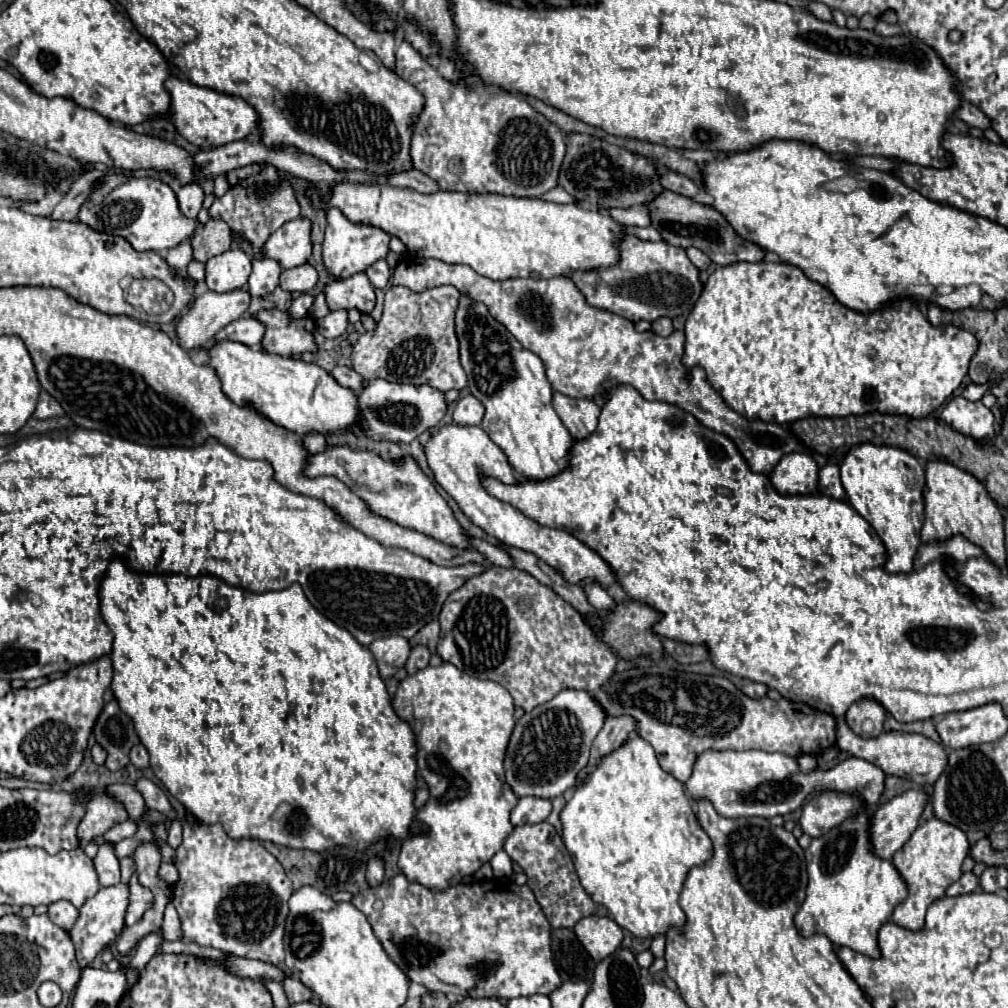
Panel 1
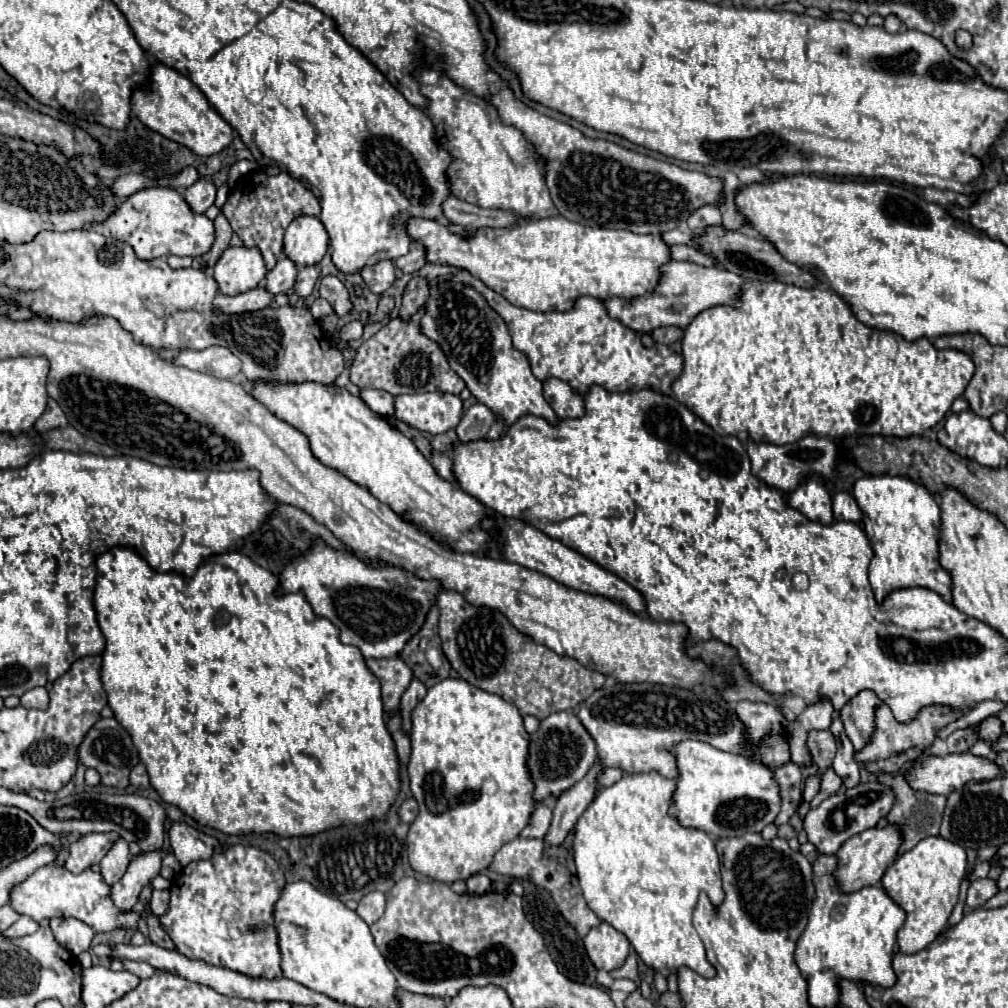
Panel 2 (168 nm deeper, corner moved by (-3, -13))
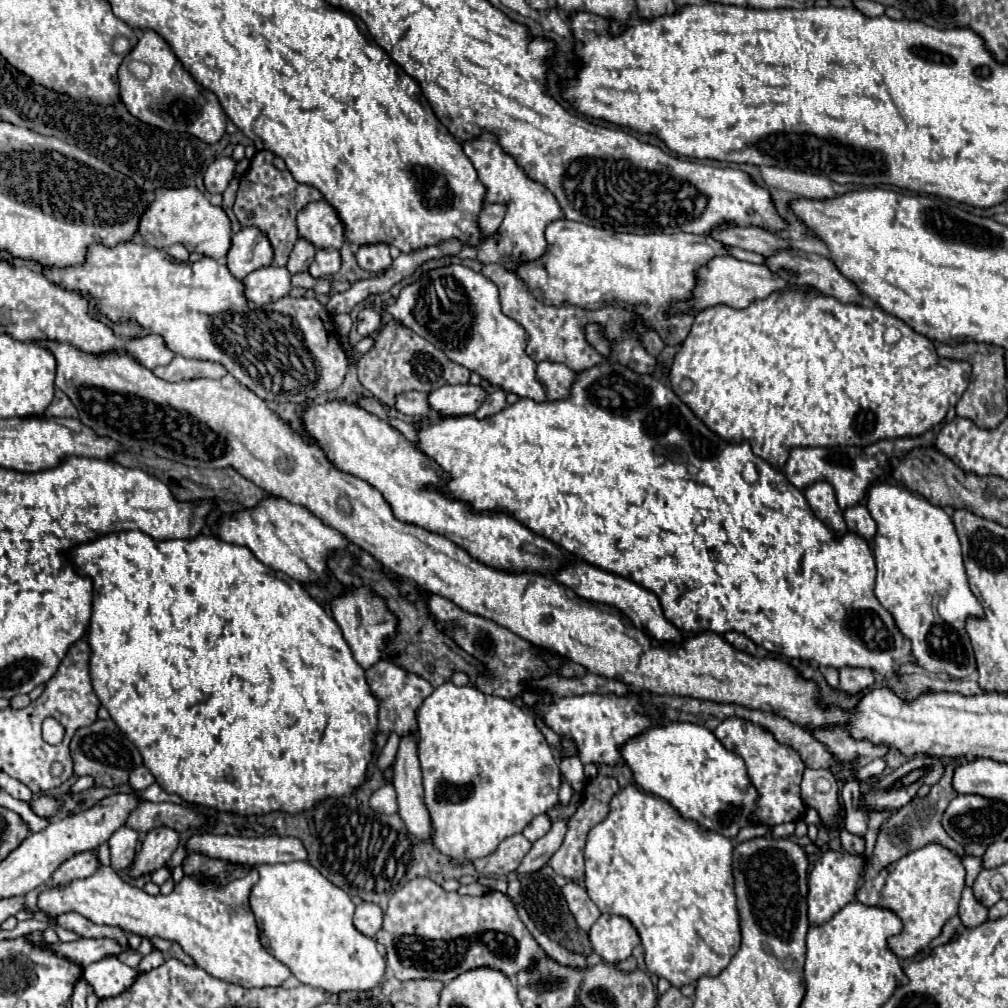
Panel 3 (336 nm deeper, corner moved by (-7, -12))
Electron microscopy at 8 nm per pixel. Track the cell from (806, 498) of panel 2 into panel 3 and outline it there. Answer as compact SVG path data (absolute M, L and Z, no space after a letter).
M816 481L814 485L806 487L804 497L808 501L808 505L812 507L814 515L826 523L830 529L834 529L838 535L846 533L846 523L842 517L842 509L836 503L836 495L832 491L832 487L824 481Z

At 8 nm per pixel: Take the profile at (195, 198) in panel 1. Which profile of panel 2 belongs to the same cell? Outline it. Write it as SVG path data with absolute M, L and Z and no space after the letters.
M200 178L198 182L194 182L192 186L186 188L184 198L192 206L194 212L204 214L216 200L216 186L210 178Z

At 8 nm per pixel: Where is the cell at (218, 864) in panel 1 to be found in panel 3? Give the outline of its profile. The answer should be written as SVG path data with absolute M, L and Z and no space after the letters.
M100 867L94 875L86 879L74 879L66 885L56 885L48 891L42 891L38 895L38 909L42 909L50 917L76 911L84 915L86 919L90 919L92 923L120 927L124 933L136 933L140 937L158 935L162 939L176 941L196 961L198 967L206 969L210 975L218 979L224 979L240 987L268 987L268 985L278 987L290 977L290 971L288 967L284 967L284 963L276 961L260 943L260 931L258 931L258 925L250 907L250 891L256 885L256 881L258 881L256 867L250 867L248 875L240 879L232 879L226 885L218 885L214 877L196 873L196 875L184 875L170 895L152 897L146 891L136 889L130 883L126 883L112 867Z

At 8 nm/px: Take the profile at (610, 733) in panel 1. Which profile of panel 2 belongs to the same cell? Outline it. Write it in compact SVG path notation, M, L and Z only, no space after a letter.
M596 762L590 772L580 780L576 786L572 786L568 792L562 792L558 798L558 804L554 808L554 818L550 824L548 834L544 836L546 846L558 846L564 842L566 834L574 828L576 820L582 816L582 812L588 808L588 804L594 798L596 782L594 778L600 774L602 764Z

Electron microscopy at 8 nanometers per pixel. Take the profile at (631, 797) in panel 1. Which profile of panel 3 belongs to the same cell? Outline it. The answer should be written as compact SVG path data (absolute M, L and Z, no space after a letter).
M626 785L610 801L606 819L588 833L584 859L584 885L590 899L602 913L626 917L640 935L646 967L650 973L668 979L674 987L696 983L704 975L720 975L740 947L740 925L732 879L732 841L722 835L700 831L696 823L684 823L668 803Z

